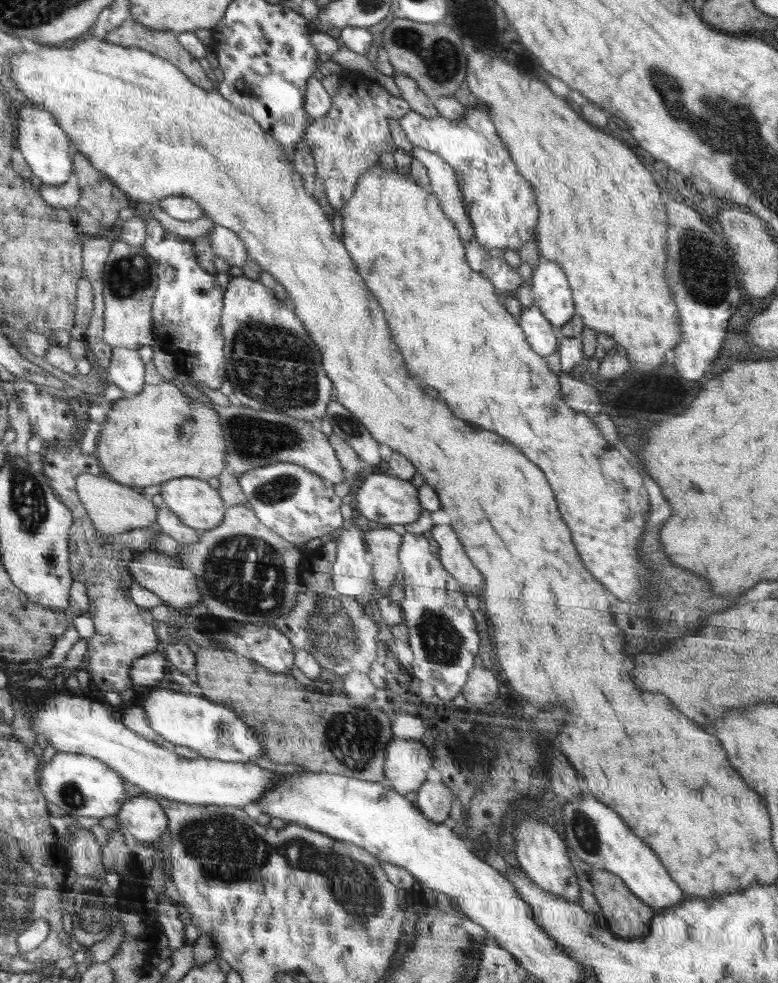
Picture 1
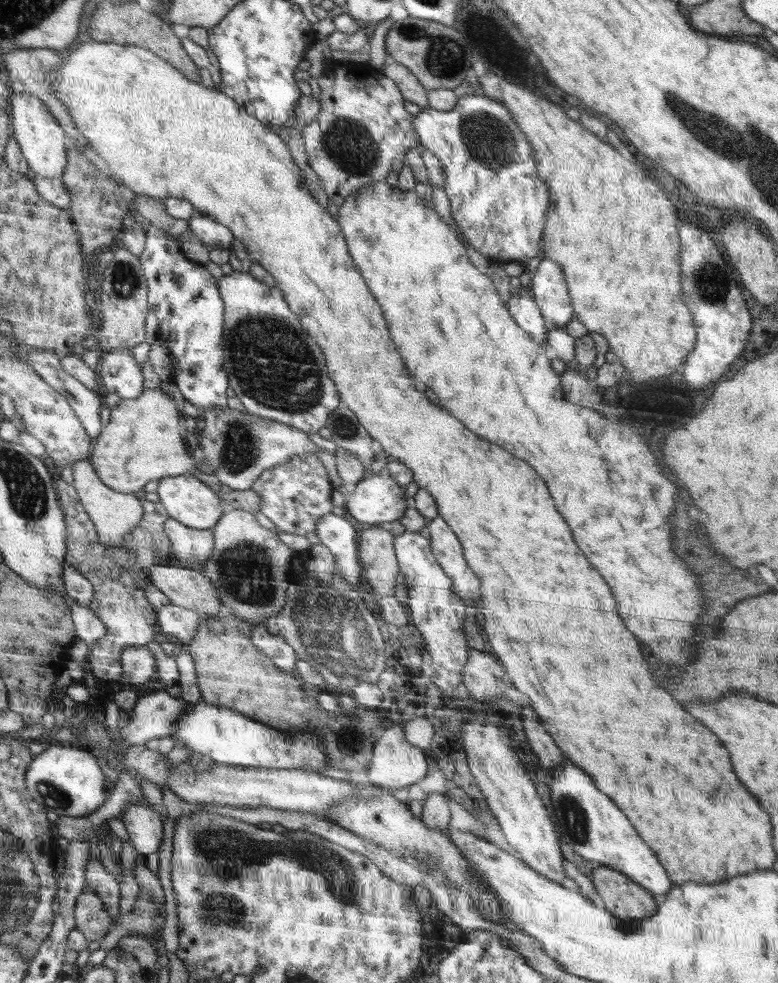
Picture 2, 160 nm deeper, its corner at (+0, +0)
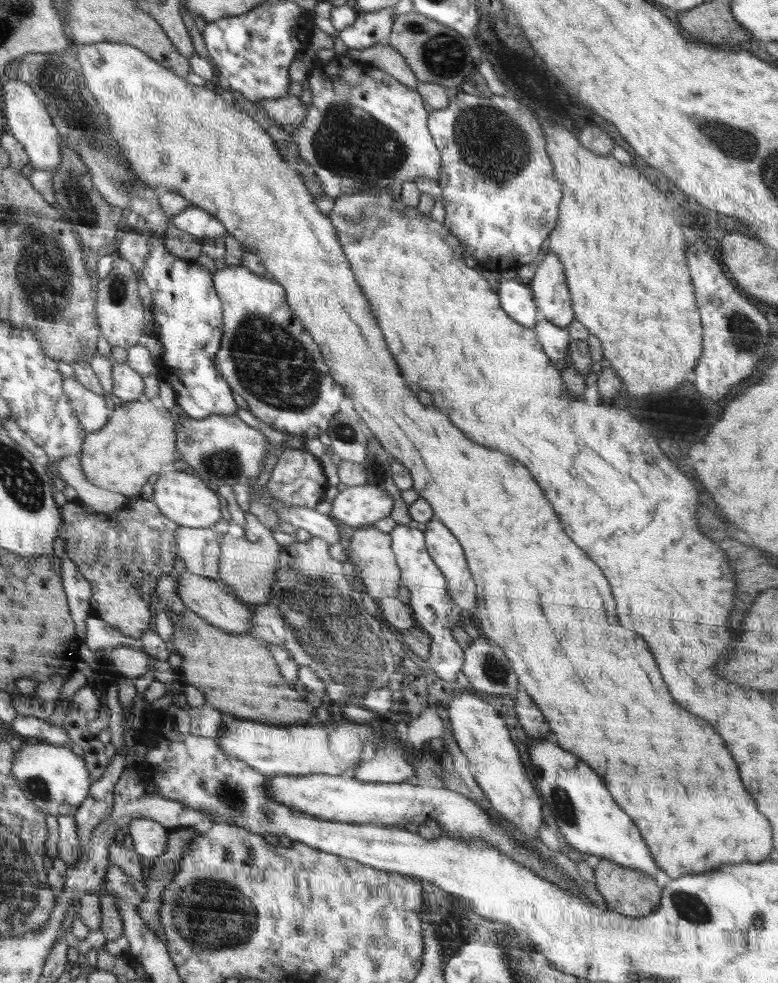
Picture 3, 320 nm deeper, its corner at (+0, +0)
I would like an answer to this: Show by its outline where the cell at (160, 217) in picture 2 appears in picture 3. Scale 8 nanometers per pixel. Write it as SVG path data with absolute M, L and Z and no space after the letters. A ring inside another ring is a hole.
M68 48L66 52L29 53L19 61L17 78L34 88L37 95L46 103L53 123L57 125L58 132L61 132L63 143L81 154L81 158L89 166L90 173L93 173L94 185L102 197L118 208L127 208L129 212L138 213L153 229L154 236L164 236L172 216L168 216L162 210L157 190L148 188L144 182L136 178L136 174L130 172L130 166L120 152L120 146L110 138L106 114L100 110L96 99L86 88L77 53L78 50L74 48Z

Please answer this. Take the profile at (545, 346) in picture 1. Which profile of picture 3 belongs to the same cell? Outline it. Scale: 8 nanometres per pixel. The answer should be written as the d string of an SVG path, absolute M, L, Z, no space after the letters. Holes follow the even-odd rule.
M504 275L498 284L498 296L501 297L502 308L513 317L518 324L528 328L538 322L538 305L530 288L524 283L514 281L514 276Z

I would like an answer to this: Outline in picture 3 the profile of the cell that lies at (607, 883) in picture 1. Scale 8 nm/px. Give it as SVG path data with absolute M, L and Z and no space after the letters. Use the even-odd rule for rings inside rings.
M600 859L593 874L595 884L611 911L616 911L624 916L646 919L661 906L662 889L658 887L654 878L645 872L616 864L614 861Z

